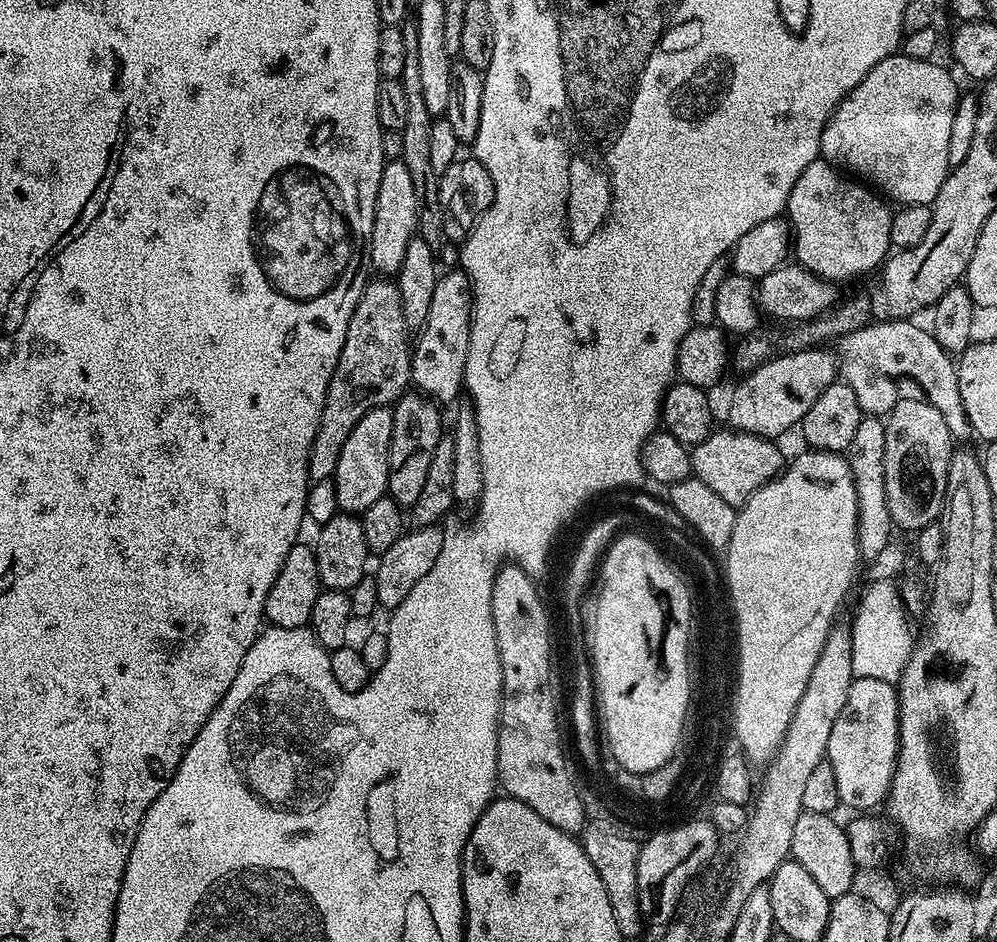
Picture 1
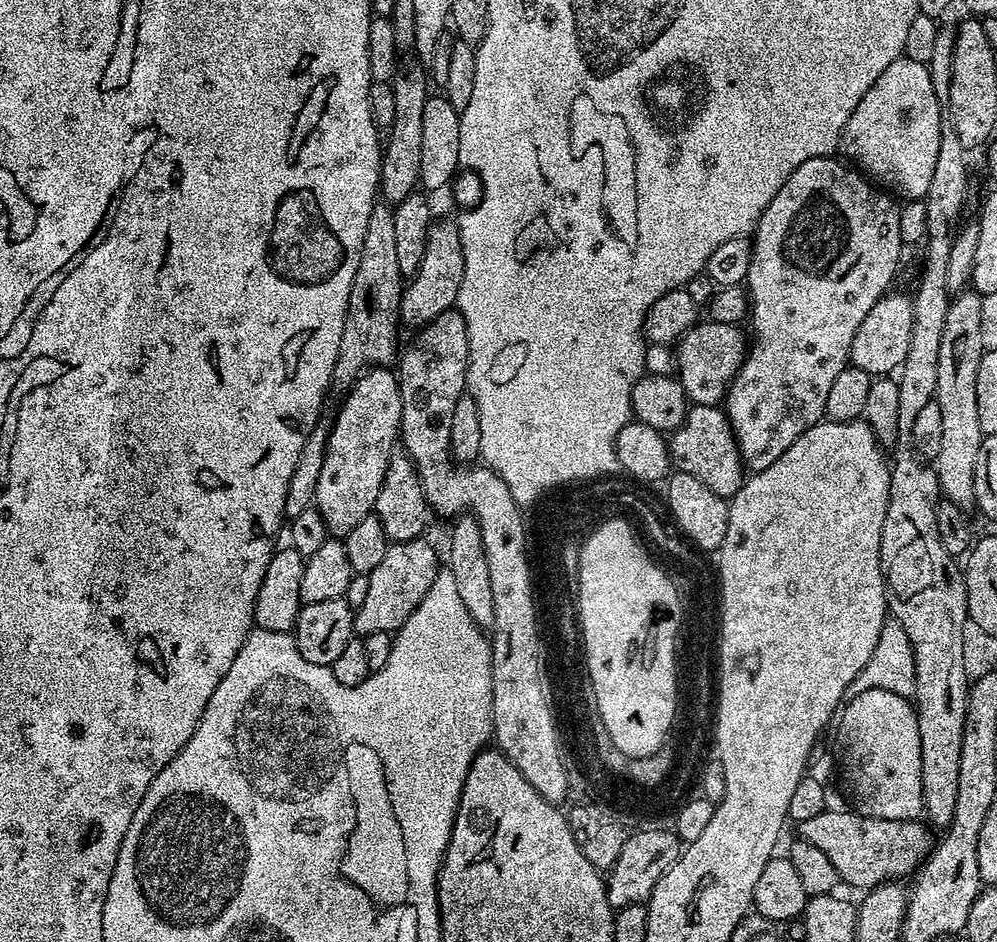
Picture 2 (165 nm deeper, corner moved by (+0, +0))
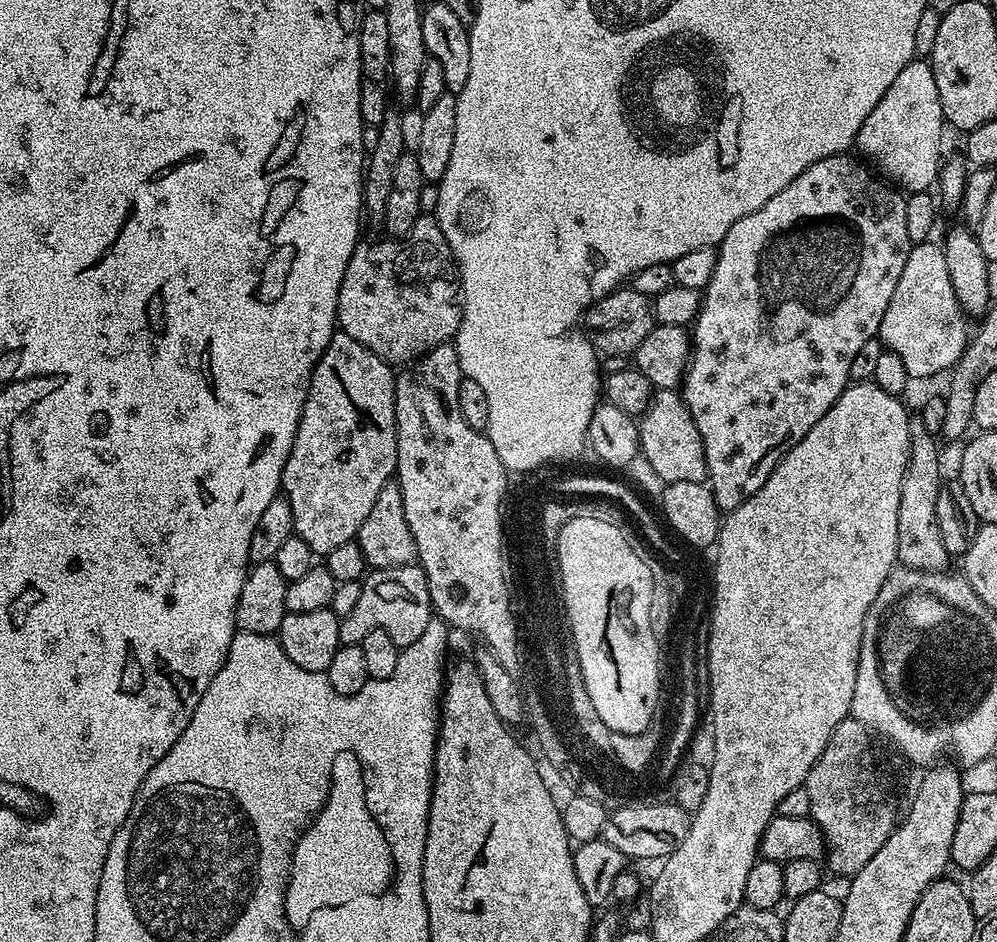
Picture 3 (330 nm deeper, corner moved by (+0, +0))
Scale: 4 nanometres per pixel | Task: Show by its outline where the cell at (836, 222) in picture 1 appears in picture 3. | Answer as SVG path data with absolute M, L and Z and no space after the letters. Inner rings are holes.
M841 154L822 158L814 162L786 190L774 194L762 210L754 210L754 214L746 214L746 218L738 218L734 226L722 238L716 253L716 266L710 282L702 290L700 312L691 329L692 358L688 362L688 370L684 373L682 395L690 414L694 418L694 426L698 426L698 434L702 438L704 457L708 474L706 483L712 489L716 505L722 510L736 508L746 498L753 496L770 478L770 474L778 466L778 462L806 434L810 434L810 426L834 406L834 402L848 387L850 381L850 365L854 363L854 354L866 346L866 342L877 339L880 323L886 314L886 306L890 306L890 298L894 295L894 286L898 286L898 278L902 274L902 266L906 266L908 252L913 246L910 234L906 234L906 199L895 187L889 186L883 179L875 180L859 159L851 160L851 155Z

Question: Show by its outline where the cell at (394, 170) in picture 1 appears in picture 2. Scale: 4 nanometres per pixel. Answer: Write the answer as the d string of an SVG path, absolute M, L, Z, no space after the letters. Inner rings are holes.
M423 63L408 64L405 68L403 65L391 85L394 90L394 122L387 129L386 139L382 144L378 190L389 205L395 206L404 201L420 184L422 110L430 95L430 77Z

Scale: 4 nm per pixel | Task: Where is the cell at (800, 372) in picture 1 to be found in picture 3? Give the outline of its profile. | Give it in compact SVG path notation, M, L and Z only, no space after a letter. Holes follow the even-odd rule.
M932 243L913 244L908 252L906 266L902 266L898 286L894 286L894 295L890 298L890 306L886 306L886 314L882 318L878 333L878 339L885 349L902 358L906 365L906 374L913 381L936 376L939 372L947 373L960 361L970 339L970 320L954 294L954 285L950 282L949 271L946 270L943 247L939 243Z

